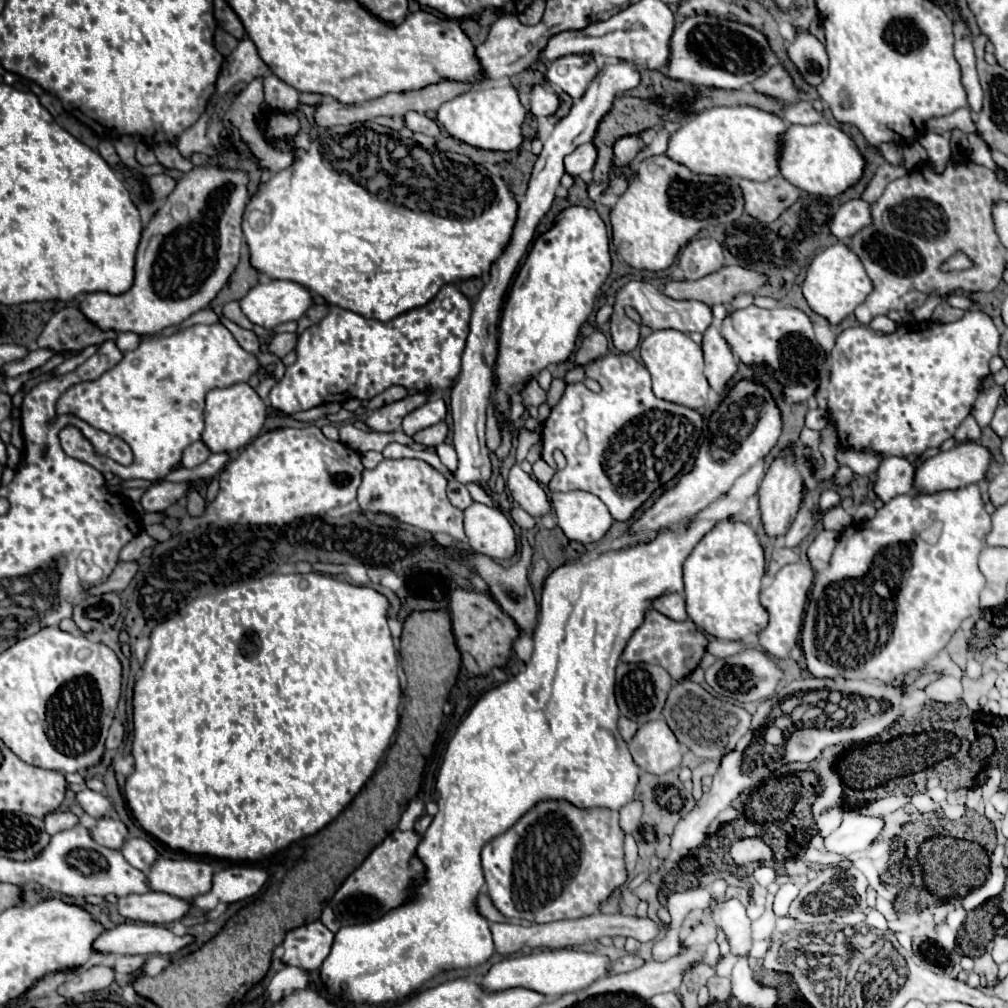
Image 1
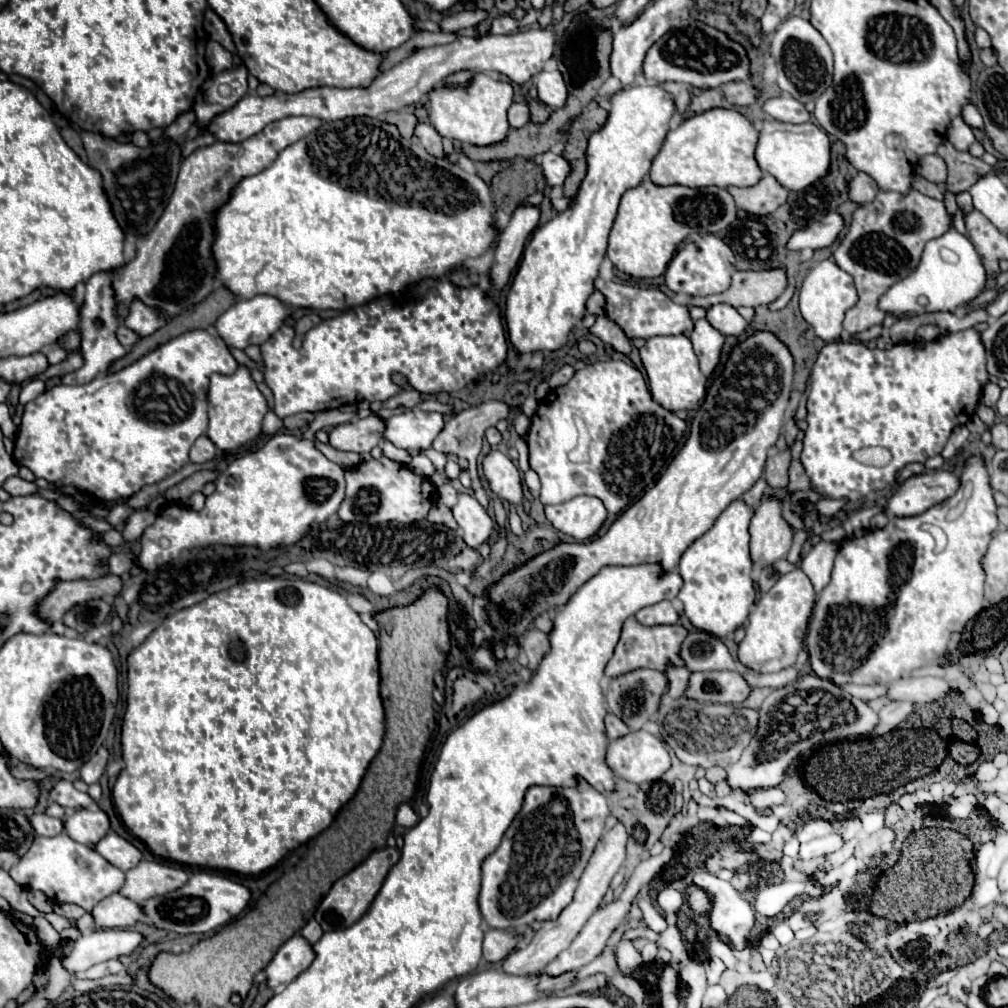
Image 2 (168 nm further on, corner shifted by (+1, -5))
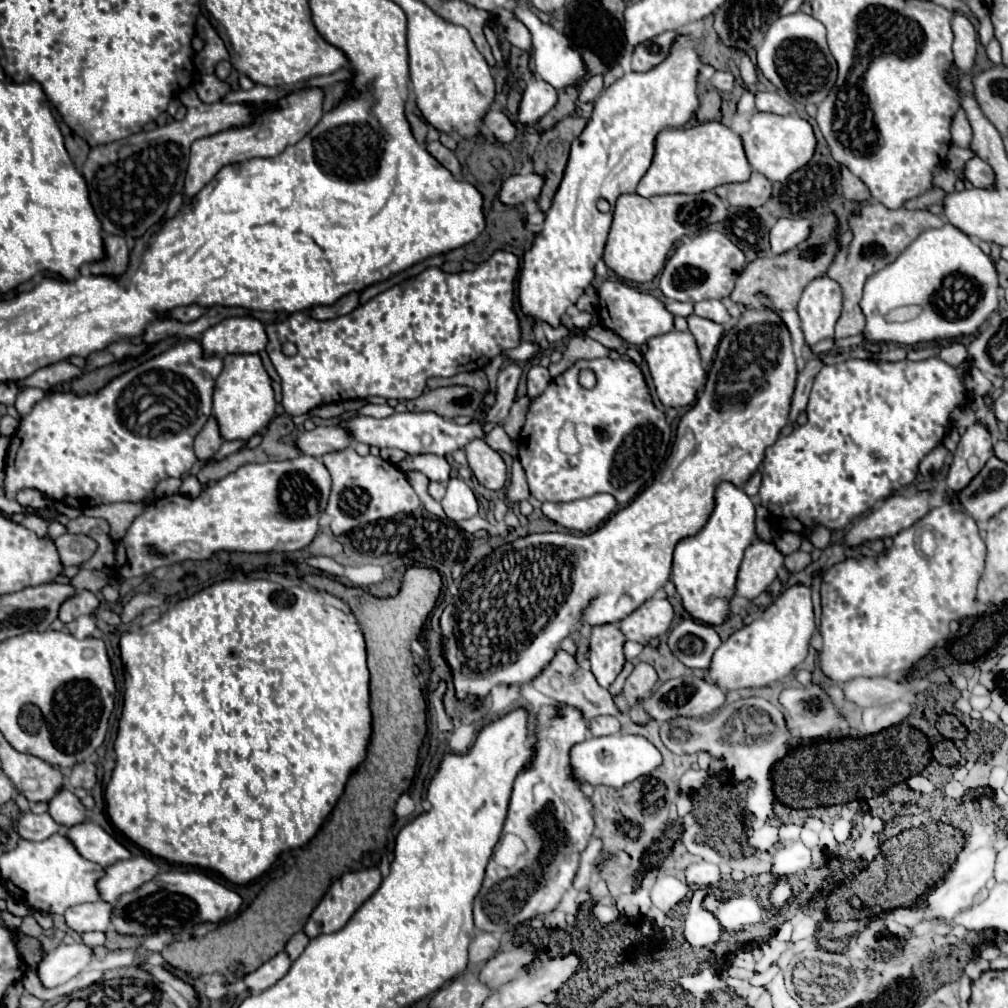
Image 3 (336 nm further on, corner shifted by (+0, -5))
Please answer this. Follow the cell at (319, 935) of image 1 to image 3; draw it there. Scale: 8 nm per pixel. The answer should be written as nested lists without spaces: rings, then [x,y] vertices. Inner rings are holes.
[[[286,952],[276,954],[274,958],[270,958],[266,964],[262,964],[256,972],[250,972],[244,976],[244,982],[248,984],[250,990],[254,990],[252,994],[260,994],[262,990],[274,986],[278,980],[282,980],[288,970],[292,966],[292,960]]]

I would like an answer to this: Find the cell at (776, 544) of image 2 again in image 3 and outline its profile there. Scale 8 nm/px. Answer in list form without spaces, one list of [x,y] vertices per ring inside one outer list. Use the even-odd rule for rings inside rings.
[[[756,538],[746,548],[744,560],[740,564],[736,594],[742,594],[750,600],[756,598],[760,592],[764,592],[772,584],[782,564],[784,564],[784,554],[776,548],[774,542]]]

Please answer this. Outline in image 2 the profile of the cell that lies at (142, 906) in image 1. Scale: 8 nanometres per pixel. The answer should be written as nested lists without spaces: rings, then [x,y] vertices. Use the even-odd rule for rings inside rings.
[[[111,894],[103,898],[89,910],[95,926],[99,928],[127,928],[143,918],[143,910],[139,904],[131,902],[121,894]]]

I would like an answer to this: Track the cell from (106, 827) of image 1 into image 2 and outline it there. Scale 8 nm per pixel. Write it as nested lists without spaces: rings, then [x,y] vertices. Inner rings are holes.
[[[93,802],[87,808],[75,810],[65,820],[65,832],[81,844],[95,844],[99,842],[111,828],[107,814]]]

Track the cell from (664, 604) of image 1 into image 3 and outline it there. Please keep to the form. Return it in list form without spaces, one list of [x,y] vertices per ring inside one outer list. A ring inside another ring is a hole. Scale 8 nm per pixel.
[[[650,598],[640,608],[636,608],[630,616],[620,622],[622,632],[628,640],[644,644],[648,638],[658,638],[668,632],[674,620],[674,608],[664,598]]]

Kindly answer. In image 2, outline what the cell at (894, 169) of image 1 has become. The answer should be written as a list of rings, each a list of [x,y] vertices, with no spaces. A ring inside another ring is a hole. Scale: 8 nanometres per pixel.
[[[857,172],[855,178],[849,182],[849,198],[853,202],[857,202],[857,204],[873,202],[873,198],[877,196],[877,192],[879,192],[877,184],[865,172]]]

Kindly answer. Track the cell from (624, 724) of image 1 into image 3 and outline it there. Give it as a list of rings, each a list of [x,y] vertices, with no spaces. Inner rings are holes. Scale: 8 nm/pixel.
[[[598,716],[590,720],[592,736],[608,736],[620,732],[620,720],[616,716]]]

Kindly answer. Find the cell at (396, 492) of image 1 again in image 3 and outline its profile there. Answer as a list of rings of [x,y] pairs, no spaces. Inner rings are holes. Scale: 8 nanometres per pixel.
[[[350,448],[324,454],[322,460],[332,476],[332,494],[326,512],[332,516],[330,528],[334,534],[344,534],[368,522],[388,520],[396,514],[408,514],[420,506],[420,500],[402,468],[380,456],[358,456],[354,448]]]

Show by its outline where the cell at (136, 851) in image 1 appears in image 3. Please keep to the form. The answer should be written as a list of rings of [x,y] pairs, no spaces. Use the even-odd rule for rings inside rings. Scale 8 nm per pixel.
[[[90,820],[66,830],[66,836],[74,842],[76,850],[86,860],[96,862],[104,868],[132,856],[118,840],[114,840],[104,828],[100,828],[98,824],[90,822]]]

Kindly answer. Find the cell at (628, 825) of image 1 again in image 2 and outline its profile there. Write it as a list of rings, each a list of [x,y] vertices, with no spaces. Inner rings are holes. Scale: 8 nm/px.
[[[615,824],[611,830],[607,830],[603,834],[603,838],[599,840],[599,844],[595,846],[593,856],[589,858],[589,864],[583,872],[583,876],[579,878],[579,886],[575,890],[573,902],[559,914],[557,920],[553,922],[543,922],[543,926],[535,932],[533,940],[529,942],[529,946],[525,948],[517,948],[513,950],[513,954],[509,954],[501,964],[503,970],[507,974],[517,974],[517,976],[527,976],[527,974],[535,974],[541,968],[545,968],[551,960],[557,958],[559,952],[563,952],[565,948],[569,948],[569,944],[573,942],[573,938],[581,932],[581,928],[585,926],[585,922],[589,920],[589,916],[599,908],[599,904],[603,902],[603,896],[609,888],[609,882],[613,878],[613,874],[623,866],[625,862],[625,842],[627,842],[627,832],[623,824]]]

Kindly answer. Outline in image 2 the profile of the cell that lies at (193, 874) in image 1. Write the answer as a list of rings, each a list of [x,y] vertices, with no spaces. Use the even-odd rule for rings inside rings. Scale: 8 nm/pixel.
[[[141,860],[133,870],[125,872],[125,886],[119,890],[119,894],[141,904],[151,896],[181,888],[187,878],[189,876],[183,868],[159,864],[155,860]]]

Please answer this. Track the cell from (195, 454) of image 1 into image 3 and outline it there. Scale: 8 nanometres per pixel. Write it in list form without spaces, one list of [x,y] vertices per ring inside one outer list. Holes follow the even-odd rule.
[[[210,418],[206,422],[206,426],[202,428],[202,432],[196,436],[194,440],[194,452],[196,452],[196,458],[198,460],[210,460],[222,446],[222,436],[220,436],[220,430],[218,430],[218,424],[214,418]]]

